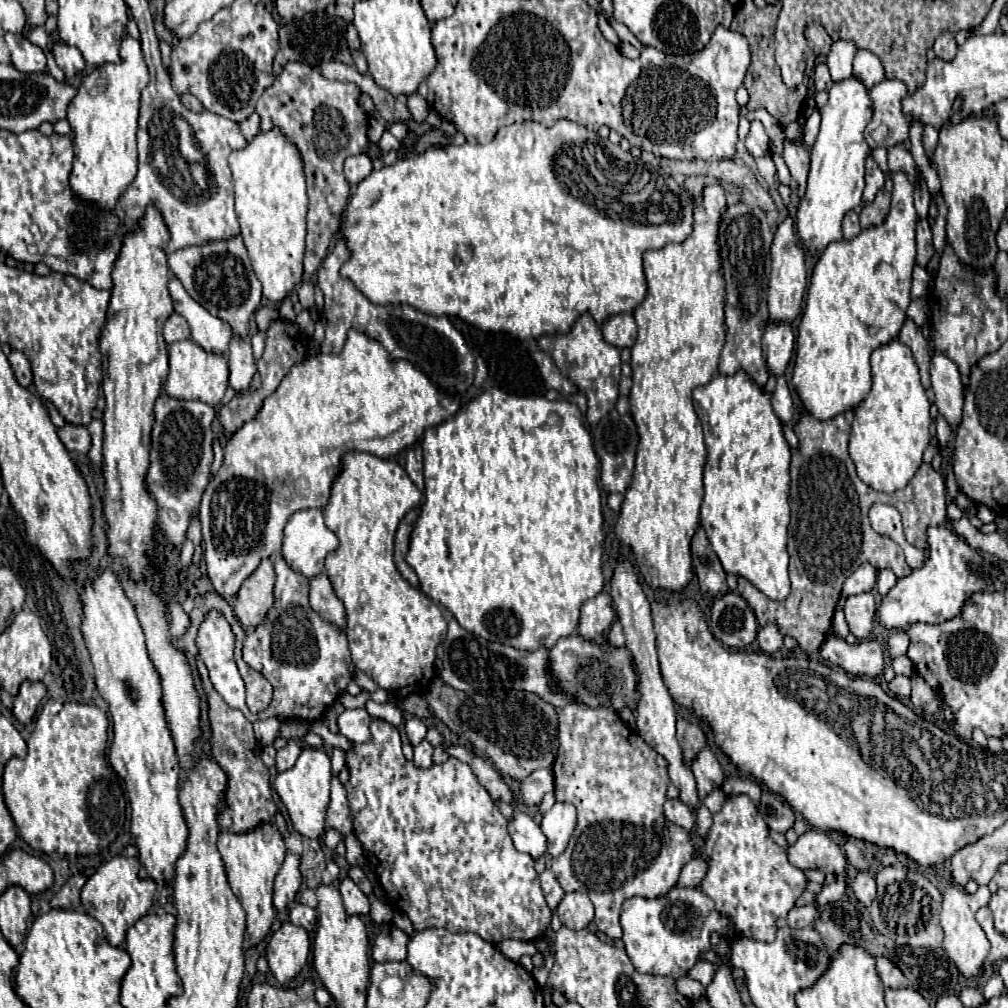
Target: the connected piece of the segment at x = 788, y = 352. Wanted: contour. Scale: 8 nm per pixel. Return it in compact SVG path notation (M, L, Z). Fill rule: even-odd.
M768 322L762 336L762 350L768 370L776 376L784 374L794 350L794 332L790 322Z

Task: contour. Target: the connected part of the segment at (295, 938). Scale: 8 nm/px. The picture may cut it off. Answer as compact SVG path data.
M282 922L270 936L266 946L268 968L280 984L292 980L306 964L310 952L308 932L292 922Z

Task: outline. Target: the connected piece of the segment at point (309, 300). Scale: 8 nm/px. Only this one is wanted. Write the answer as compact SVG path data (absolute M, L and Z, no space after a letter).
M302 282L302 286L298 288L298 296L300 296L300 304L306 310L314 308L314 286L312 286L312 282Z

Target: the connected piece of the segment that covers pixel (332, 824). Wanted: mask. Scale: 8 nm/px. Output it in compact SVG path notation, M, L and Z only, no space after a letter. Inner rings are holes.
M332 774L332 800L326 814L326 828L338 828L342 836L350 836L354 832L346 790L344 784L338 780L338 774Z

